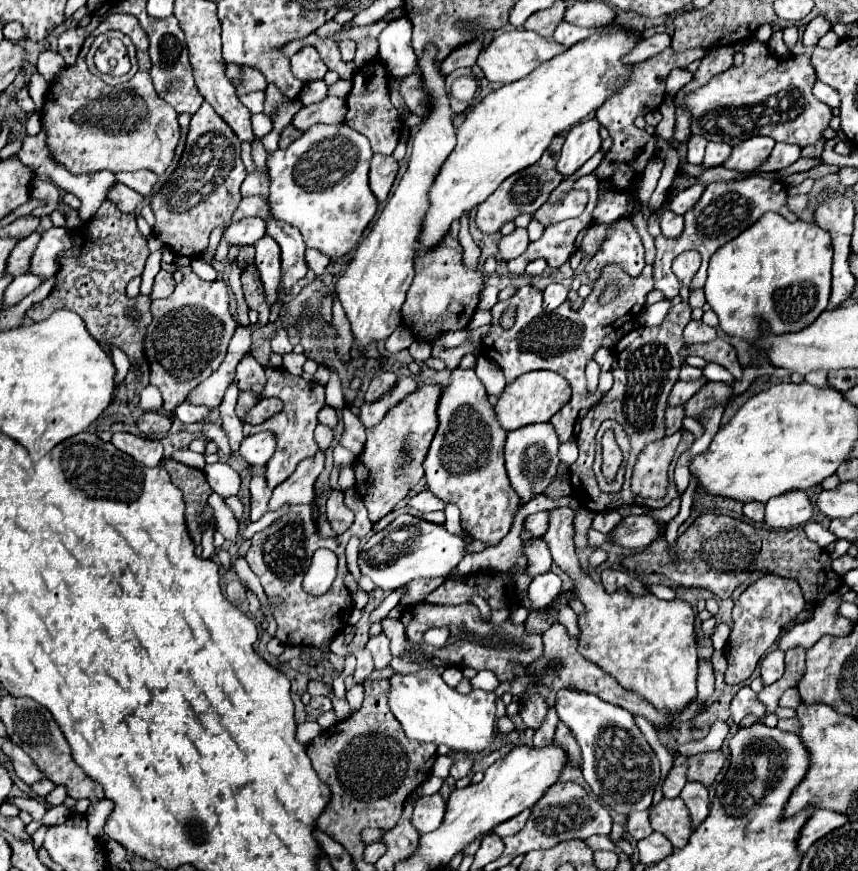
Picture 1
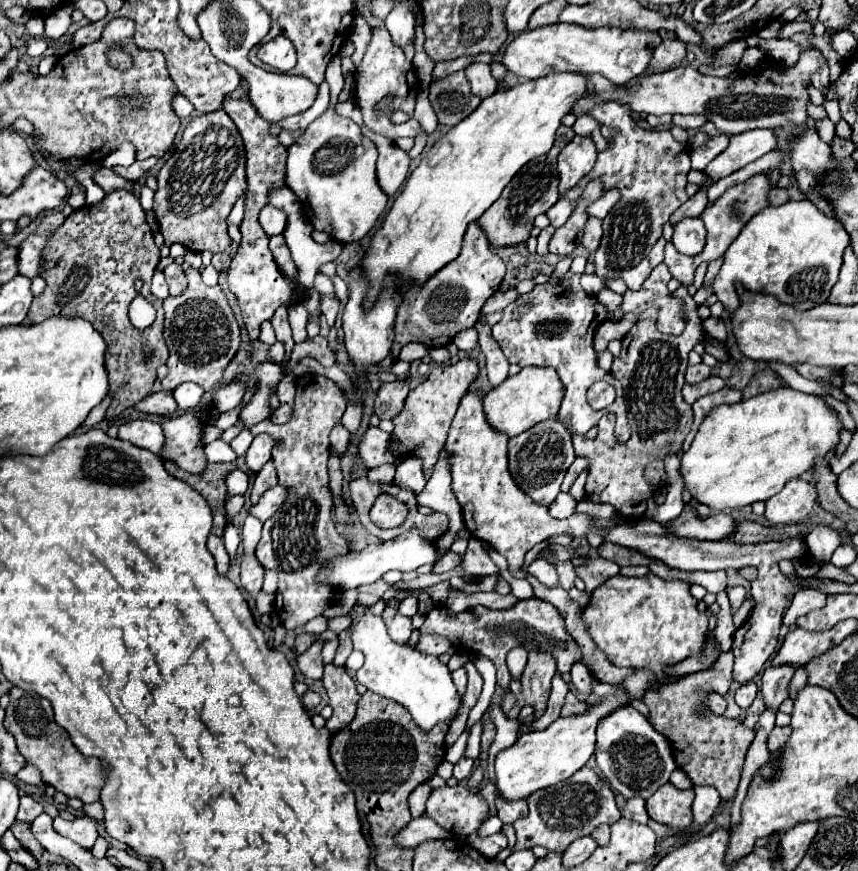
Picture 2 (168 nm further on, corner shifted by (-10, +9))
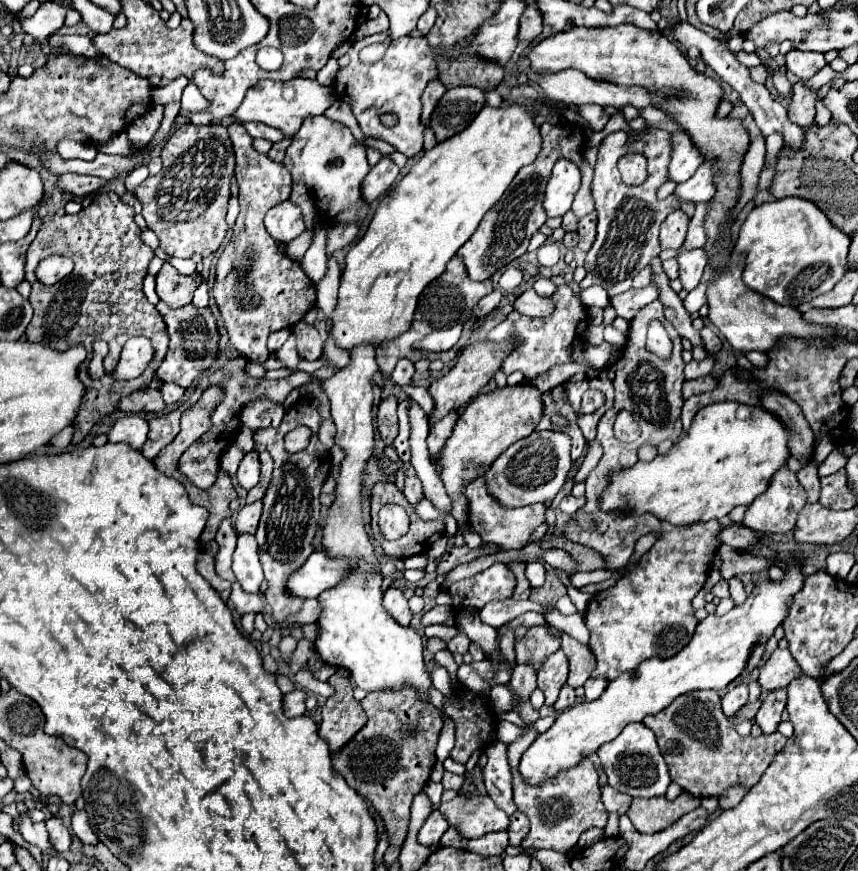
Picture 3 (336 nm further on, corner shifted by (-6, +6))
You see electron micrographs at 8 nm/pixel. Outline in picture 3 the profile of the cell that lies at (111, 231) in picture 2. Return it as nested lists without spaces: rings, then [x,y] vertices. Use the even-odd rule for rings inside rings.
[[[102,192],[92,200],[88,208],[82,208],[74,216],[46,216],[38,236],[34,238],[26,254],[26,280],[32,282],[32,292],[28,300],[34,308],[34,318],[26,328],[28,340],[44,342],[58,350],[64,350],[78,342],[82,342],[84,346],[94,346],[96,340],[106,340],[110,346],[110,352],[104,358],[106,370],[112,370],[118,364],[120,350],[124,342],[132,336],[146,334],[156,350],[152,364],[140,378],[118,382],[114,378],[94,380],[90,374],[80,376],[86,386],[86,396],[74,420],[76,432],[72,442],[80,442],[90,432],[90,428],[102,416],[106,416],[106,412],[112,414],[114,410],[118,410],[118,402],[122,398],[146,388],[166,356],[166,324],[156,306],[152,306],[142,292],[142,282],[148,272],[148,264],[154,258],[154,250],[142,242],[140,234],[142,230],[134,222],[134,208],[124,204],[118,194]],[[54,252],[62,252],[66,256],[70,252],[74,270],[70,276],[56,282],[54,286],[46,286],[36,278],[34,270],[42,258]]]

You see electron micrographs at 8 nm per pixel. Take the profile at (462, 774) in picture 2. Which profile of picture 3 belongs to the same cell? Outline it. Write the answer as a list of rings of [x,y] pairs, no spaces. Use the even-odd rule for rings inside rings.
[[[446,772],[444,778],[442,778],[442,786],[444,786],[444,788],[460,790],[462,784],[464,784],[464,776],[458,776],[458,774],[452,774],[452,772]]]

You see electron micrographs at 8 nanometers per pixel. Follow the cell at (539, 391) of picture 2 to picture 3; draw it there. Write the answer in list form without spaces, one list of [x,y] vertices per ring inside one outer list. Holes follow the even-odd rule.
[[[520,382],[516,386],[504,386],[480,394],[458,416],[452,436],[448,438],[448,444],[442,452],[442,466],[444,466],[442,482],[446,494],[452,500],[450,514],[458,520],[458,526],[464,526],[468,522],[464,494],[462,494],[464,484],[484,474],[490,468],[490,464],[496,460],[496,456],[500,456],[510,444],[526,438],[540,422],[542,412],[544,412],[542,392],[528,382]]]

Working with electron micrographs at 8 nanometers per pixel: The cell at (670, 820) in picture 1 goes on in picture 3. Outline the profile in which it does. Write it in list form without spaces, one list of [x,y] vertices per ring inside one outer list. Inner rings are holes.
[[[682,792],[678,798],[668,800],[666,796],[656,798],[632,798],[632,806],[628,810],[628,818],[636,826],[638,832],[654,834],[670,828],[684,814],[696,810],[700,806],[700,798]]]

